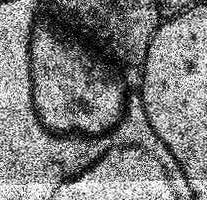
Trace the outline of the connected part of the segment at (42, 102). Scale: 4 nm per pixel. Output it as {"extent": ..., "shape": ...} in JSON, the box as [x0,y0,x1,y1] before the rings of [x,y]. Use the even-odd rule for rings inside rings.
{"extent":[31,27,128,138],"shape":[[[36,27],[31,33],[31,81],[35,113],[51,132],[94,138],[110,133],[123,116],[128,93],[123,84],[75,40],[66,40],[51,28]]]}

